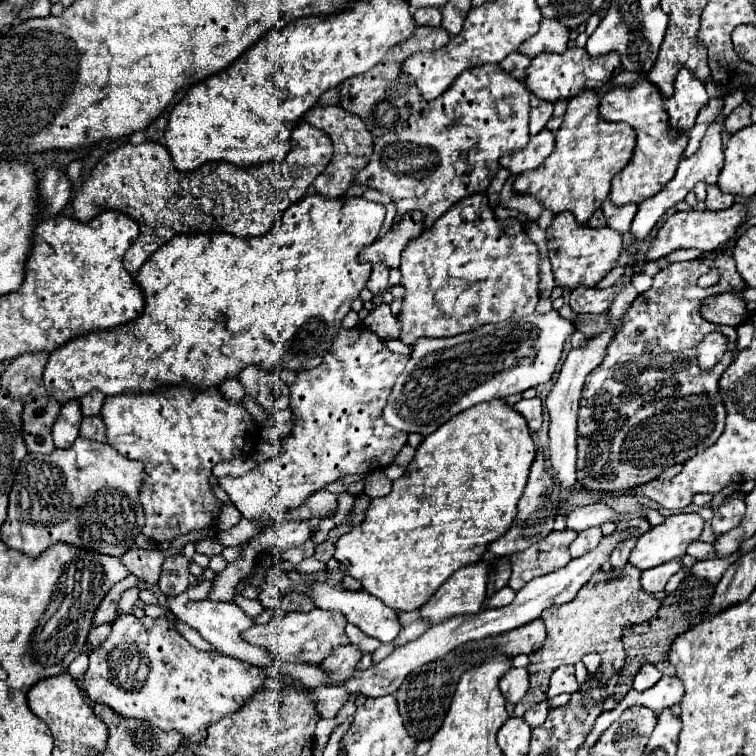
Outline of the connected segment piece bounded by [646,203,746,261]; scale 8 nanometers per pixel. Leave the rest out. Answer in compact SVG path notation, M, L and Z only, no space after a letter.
M734 203L726 211L696 211L696 209L692 209L692 211L674 213L660 227L656 239L652 241L652 245L648 249L646 259L656 261L656 259L662 259L662 257L678 251L678 249L700 249L700 251L716 249L718 245L722 245L736 233L736 229L744 221L744 217L746 217L746 207L742 203Z

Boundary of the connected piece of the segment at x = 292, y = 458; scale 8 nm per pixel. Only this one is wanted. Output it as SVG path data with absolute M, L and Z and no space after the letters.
M340 329L336 341L332 343L332 351L324 357L324 363L310 371L300 371L290 385L290 409L296 415L296 423L282 447L280 455L256 465L250 473L242 477L222 477L218 479L218 487L222 487L234 507L242 513L244 519L256 521L262 527L278 525L288 521L294 509L302 507L304 501L326 485L346 477L346 475L366 475L376 469L376 461L384 457L384 467L394 463L398 451L406 445L408 433L396 431L382 419L382 409L386 407L388 395L392 391L392 383L404 371L410 355L398 355L386 349L384 341L376 337L370 329Z

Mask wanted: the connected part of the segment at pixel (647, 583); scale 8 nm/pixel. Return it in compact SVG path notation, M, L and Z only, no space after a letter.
M680 555L680 557L676 557L676 559L668 561L668 563L662 563L662 565L658 565L658 567L652 567L652 569L642 571L642 575L640 575L640 585L642 585L648 593L664 591L668 579L682 569L682 557L684 557L684 555Z

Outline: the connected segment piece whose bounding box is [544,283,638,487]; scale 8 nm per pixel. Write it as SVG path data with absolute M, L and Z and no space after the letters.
M628 283L612 301L610 309L608 309L608 321L610 325L596 337L588 339L588 343L580 349L572 349L560 369L560 375L552 387L552 391L546 397L546 409L550 413L550 463L556 471L556 477L560 481L562 487L570 487L576 483L576 419L578 419L578 409L580 409L580 395L584 389L584 379L590 371L594 371L606 355L608 345L612 343L612 339L616 337L616 333L622 327L624 315L626 311L632 307L632 301L638 297L638 291L632 283Z

